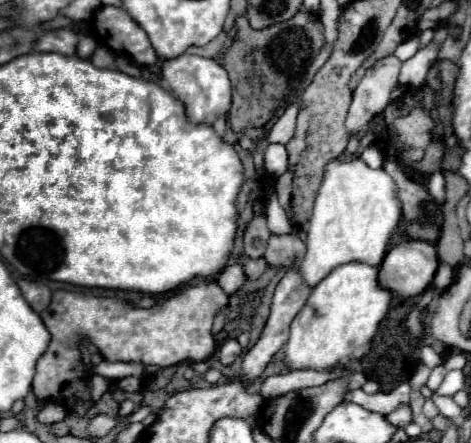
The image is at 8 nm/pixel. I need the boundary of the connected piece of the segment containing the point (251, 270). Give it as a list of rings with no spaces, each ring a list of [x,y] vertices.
[[[247,259],[247,263],[245,263],[247,279],[257,279],[265,271],[265,267],[267,267],[265,259]]]

